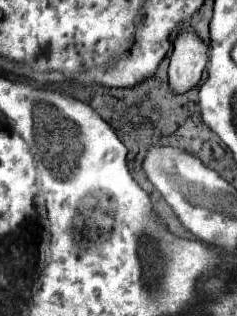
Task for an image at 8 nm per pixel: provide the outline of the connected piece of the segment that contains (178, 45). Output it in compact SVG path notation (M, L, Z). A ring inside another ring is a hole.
M181 32L175 40L171 62L169 62L169 88L171 88L171 92L185 94L193 86L197 86L205 66L207 66L207 46L193 32Z

